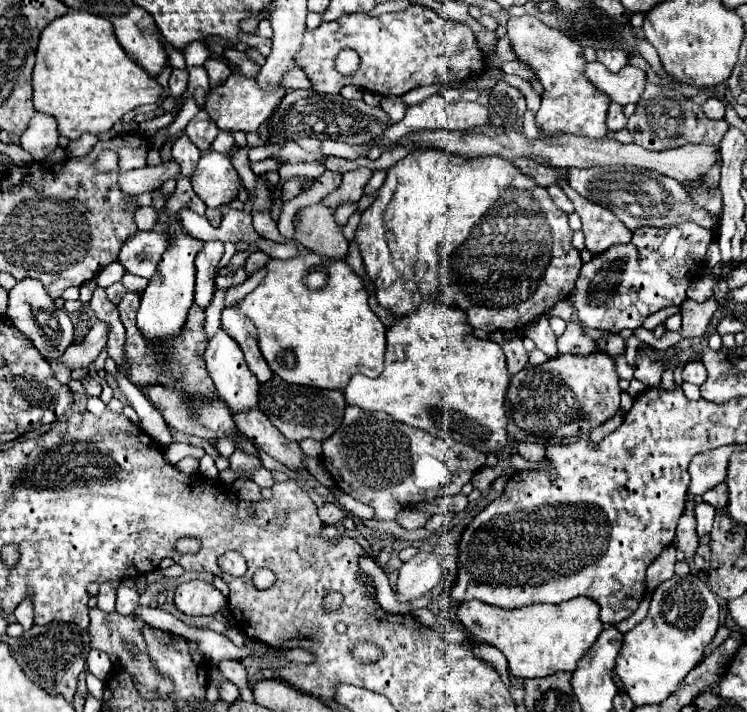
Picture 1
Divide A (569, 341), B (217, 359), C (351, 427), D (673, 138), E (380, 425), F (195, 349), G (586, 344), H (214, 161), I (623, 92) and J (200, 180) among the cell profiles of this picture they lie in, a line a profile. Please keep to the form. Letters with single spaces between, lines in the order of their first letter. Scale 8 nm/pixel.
A G
B
C E
D
F
H J
I

